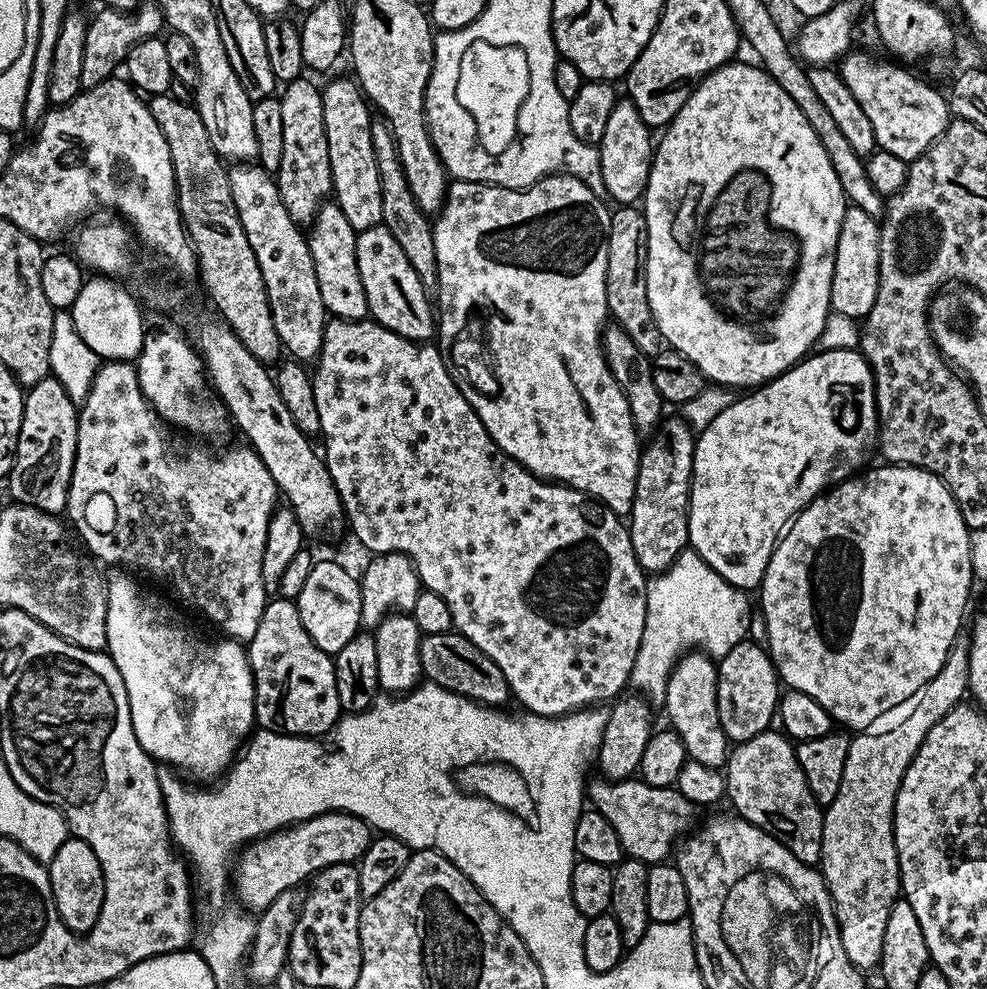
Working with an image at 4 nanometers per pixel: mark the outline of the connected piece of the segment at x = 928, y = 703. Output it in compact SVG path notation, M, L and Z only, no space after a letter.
M960 638L953 644L936 677L926 682L926 686L914 690L906 702L892 708L886 717L889 724L885 728L860 730L849 739L846 770L842 770L838 798L827 805L824 813L818 868L832 895L842 950L846 950L846 958L858 970L875 969L879 965L886 922L893 902L902 892L892 829L900 783L926 734L930 734L932 727L965 699L968 670L968 640Z

